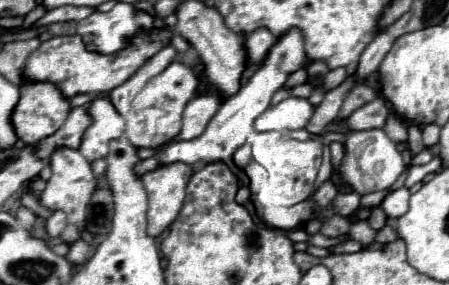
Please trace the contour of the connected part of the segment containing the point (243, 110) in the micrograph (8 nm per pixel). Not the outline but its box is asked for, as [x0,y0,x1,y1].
[134,30,306,178]

